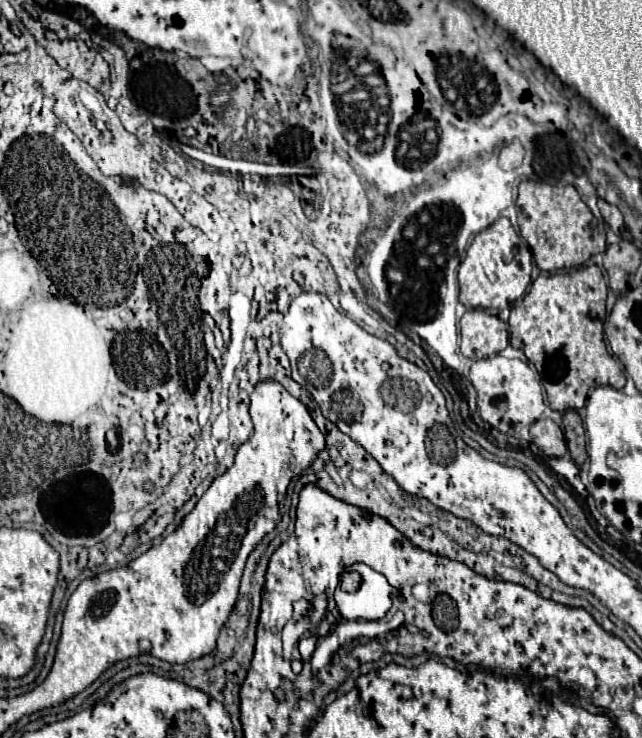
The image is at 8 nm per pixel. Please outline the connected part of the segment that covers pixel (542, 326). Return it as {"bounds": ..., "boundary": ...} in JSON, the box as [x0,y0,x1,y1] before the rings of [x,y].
{"bounds":[509,266,625,412],"boundary":[[[583,266],[575,272],[565,272],[565,274],[541,274],[537,280],[533,280],[529,294],[511,310],[509,316],[511,344],[523,350],[527,360],[535,364],[537,372],[541,374],[551,410],[557,412],[581,410],[585,406],[585,398],[591,388],[613,386],[621,390],[625,386],[623,368],[607,352],[605,338],[603,338],[603,316],[607,314],[605,298],[607,298],[607,282],[601,274],[601,268]]]}

